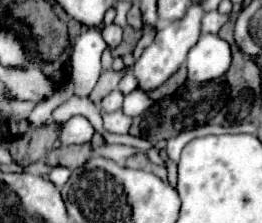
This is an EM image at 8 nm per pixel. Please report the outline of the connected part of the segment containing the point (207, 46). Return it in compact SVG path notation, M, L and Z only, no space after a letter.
M203 34L199 42L189 50L187 56L187 70L189 82L207 82L217 80L225 70L231 66L231 50L229 44L215 36L215 34Z

